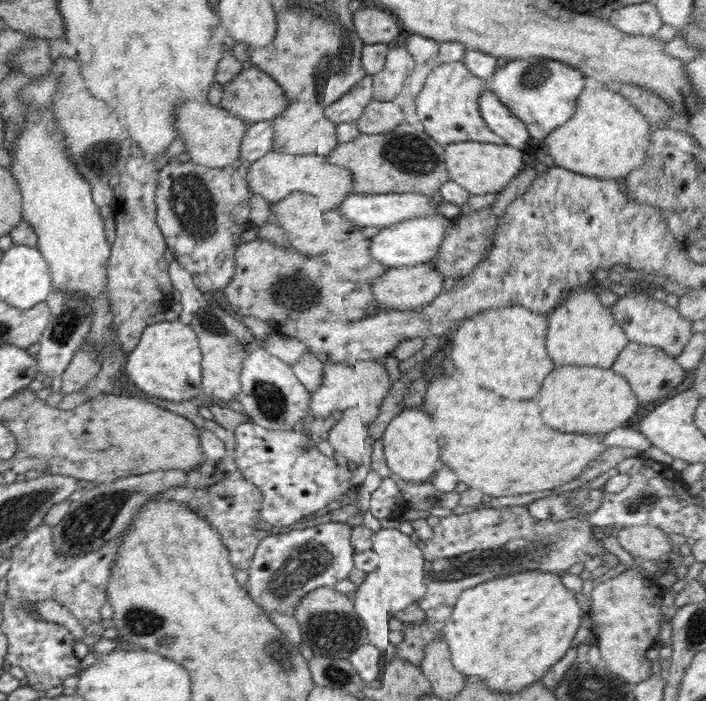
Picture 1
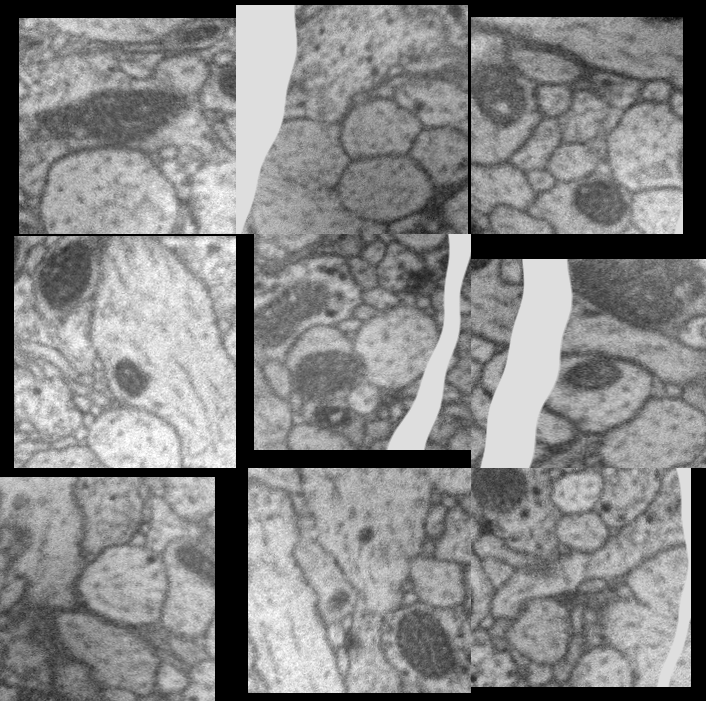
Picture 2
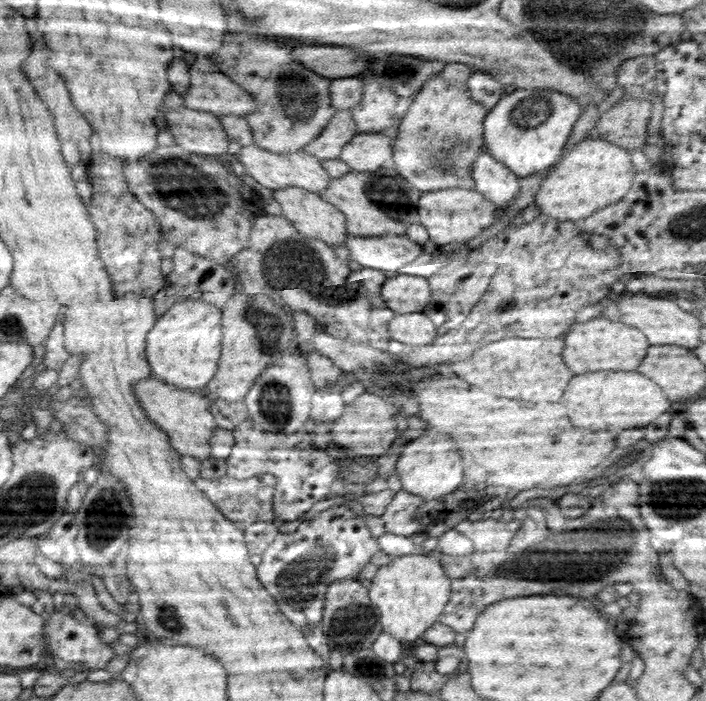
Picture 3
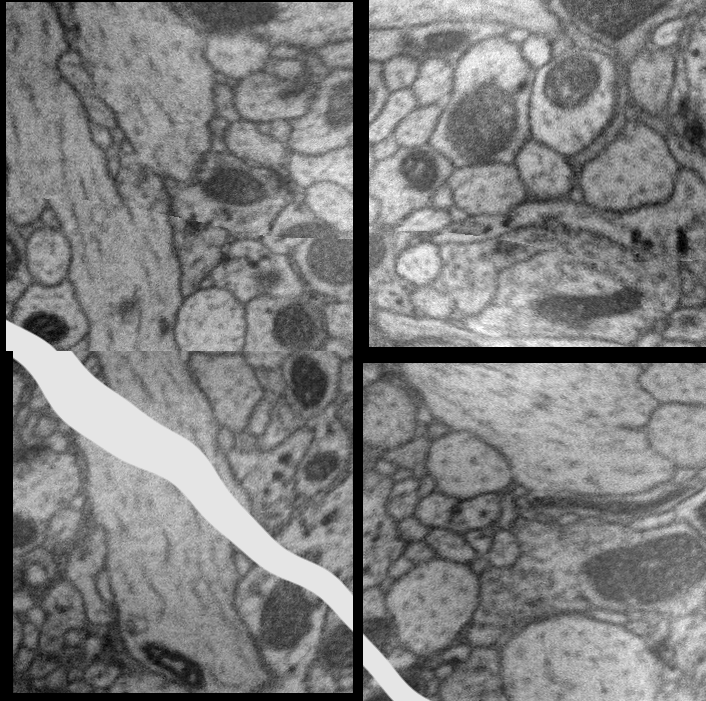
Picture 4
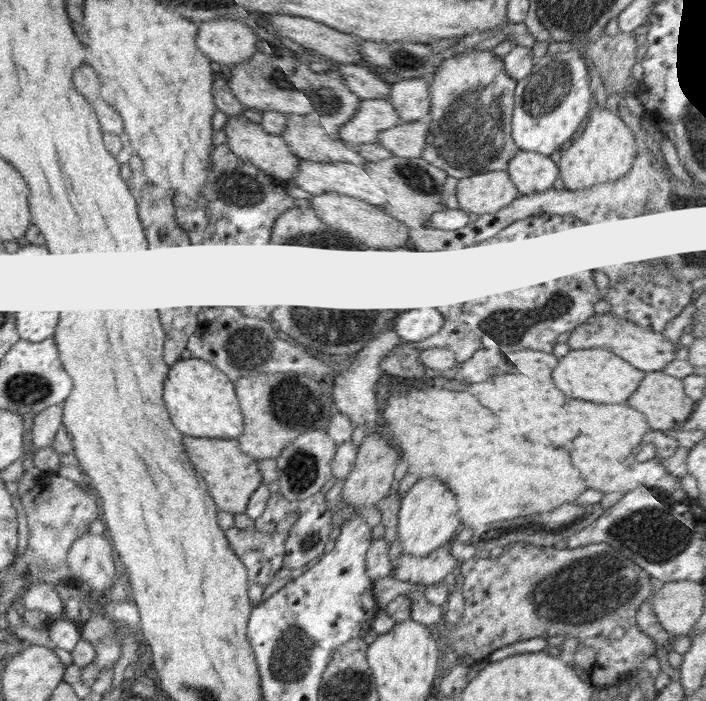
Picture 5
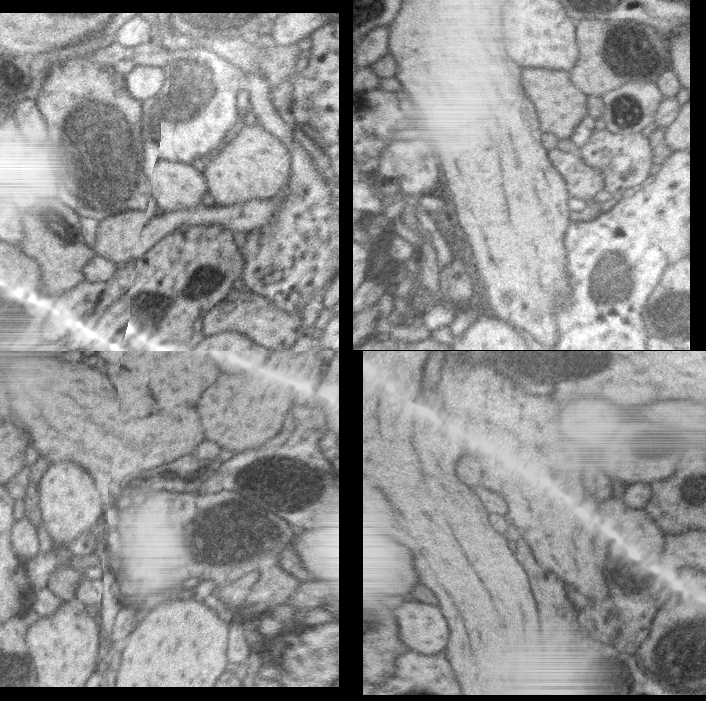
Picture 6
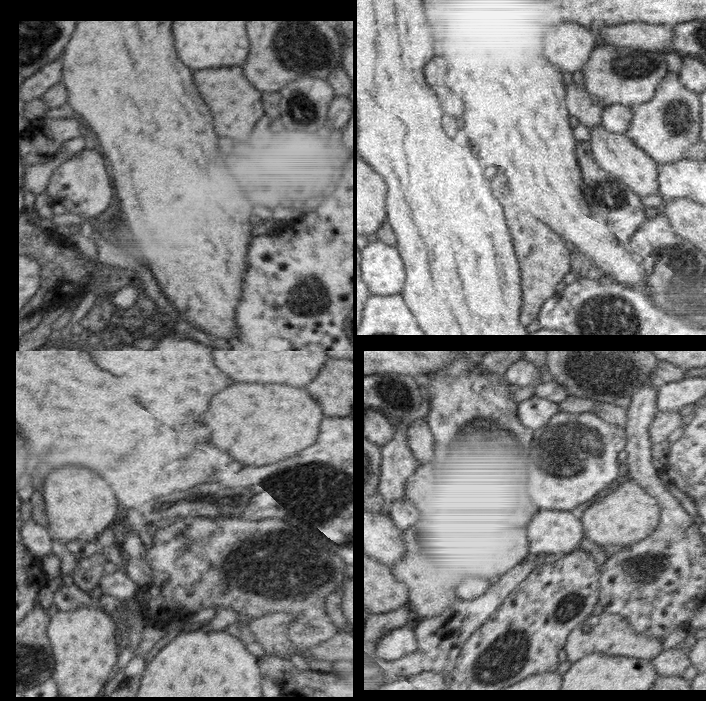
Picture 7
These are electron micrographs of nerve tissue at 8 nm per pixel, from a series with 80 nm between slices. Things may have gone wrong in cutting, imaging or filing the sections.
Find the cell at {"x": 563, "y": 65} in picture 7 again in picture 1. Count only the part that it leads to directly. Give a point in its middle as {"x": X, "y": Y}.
{"x": 247, "y": 12}

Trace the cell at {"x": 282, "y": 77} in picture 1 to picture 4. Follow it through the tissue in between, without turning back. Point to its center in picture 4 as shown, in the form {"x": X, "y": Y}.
{"x": 339, "y": 112}

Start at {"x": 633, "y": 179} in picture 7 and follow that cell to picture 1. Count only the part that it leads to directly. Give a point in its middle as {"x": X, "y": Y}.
{"x": 212, "y": 138}

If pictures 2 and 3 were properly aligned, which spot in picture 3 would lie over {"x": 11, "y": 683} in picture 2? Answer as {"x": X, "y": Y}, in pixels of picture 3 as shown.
{"x": 85, "y": 446}

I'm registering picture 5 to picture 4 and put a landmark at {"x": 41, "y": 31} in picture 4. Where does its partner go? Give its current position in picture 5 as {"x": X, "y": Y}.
{"x": 50, "y": 42}

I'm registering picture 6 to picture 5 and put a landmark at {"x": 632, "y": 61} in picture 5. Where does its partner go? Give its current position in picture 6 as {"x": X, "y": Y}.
{"x": 284, "y": 77}

